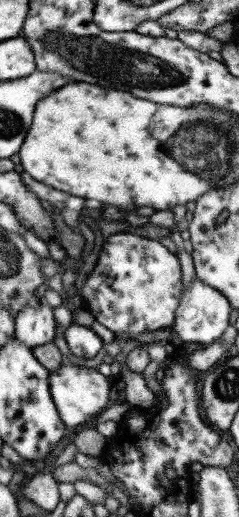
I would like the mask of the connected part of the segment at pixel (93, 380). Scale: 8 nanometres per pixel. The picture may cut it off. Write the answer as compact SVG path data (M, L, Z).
M66 364L58 366L56 370L48 372L48 391L57 415L67 428L85 427L85 422L96 416L108 401L108 392L115 384L114 378L100 374L96 368L86 368Z

